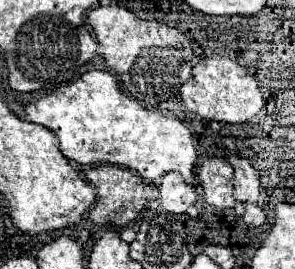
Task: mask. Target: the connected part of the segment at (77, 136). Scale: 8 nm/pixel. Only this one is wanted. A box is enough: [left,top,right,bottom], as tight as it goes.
[22,70,198,182]

